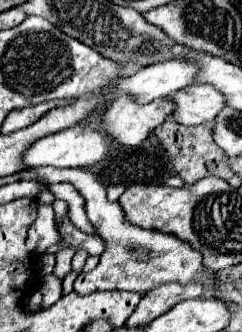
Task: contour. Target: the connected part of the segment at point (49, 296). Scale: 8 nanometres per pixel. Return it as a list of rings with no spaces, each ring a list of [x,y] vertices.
[[[46,275],[42,279],[42,285],[40,285],[40,293],[42,293],[42,306],[41,310],[48,309],[50,305],[54,305],[58,299],[60,299],[60,293],[62,293],[62,281],[56,277],[56,275]]]

